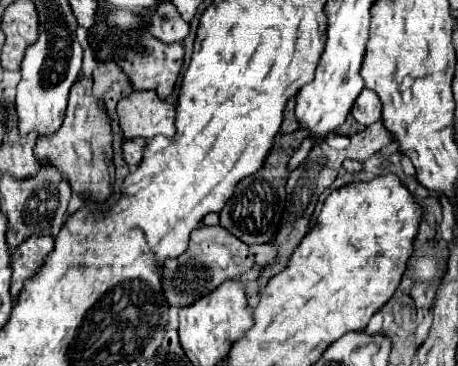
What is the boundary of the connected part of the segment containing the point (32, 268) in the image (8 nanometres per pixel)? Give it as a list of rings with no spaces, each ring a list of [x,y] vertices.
[[[35,237],[35,239],[27,239],[27,243],[19,245],[19,249],[11,253],[11,267],[13,267],[11,297],[13,299],[17,299],[17,295],[21,293],[25,281],[31,279],[43,267],[43,261],[49,257],[53,247],[55,247],[53,237]]]

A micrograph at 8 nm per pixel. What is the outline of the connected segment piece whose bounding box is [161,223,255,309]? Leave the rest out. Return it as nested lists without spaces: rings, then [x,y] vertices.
[[[199,225],[191,233],[191,255],[185,251],[179,257],[165,259],[161,265],[161,289],[171,307],[183,309],[193,305],[197,299],[215,291],[227,279],[237,279],[253,267],[253,255],[247,245],[219,225]]]

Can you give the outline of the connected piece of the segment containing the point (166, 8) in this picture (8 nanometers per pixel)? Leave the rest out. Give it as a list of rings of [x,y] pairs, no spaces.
[[[163,1],[155,15],[149,19],[147,29],[153,37],[161,39],[163,43],[181,43],[189,35],[189,23],[175,11],[173,3]]]

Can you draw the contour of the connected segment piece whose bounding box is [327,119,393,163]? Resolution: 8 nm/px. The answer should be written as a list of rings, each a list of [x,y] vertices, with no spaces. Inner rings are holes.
[[[379,119],[377,123],[369,125],[365,131],[349,135],[351,143],[341,149],[341,151],[331,151],[327,155],[327,161],[343,161],[343,159],[357,159],[357,161],[365,161],[369,159],[373,153],[381,151],[385,145],[393,143],[393,133],[385,129],[383,121]]]

